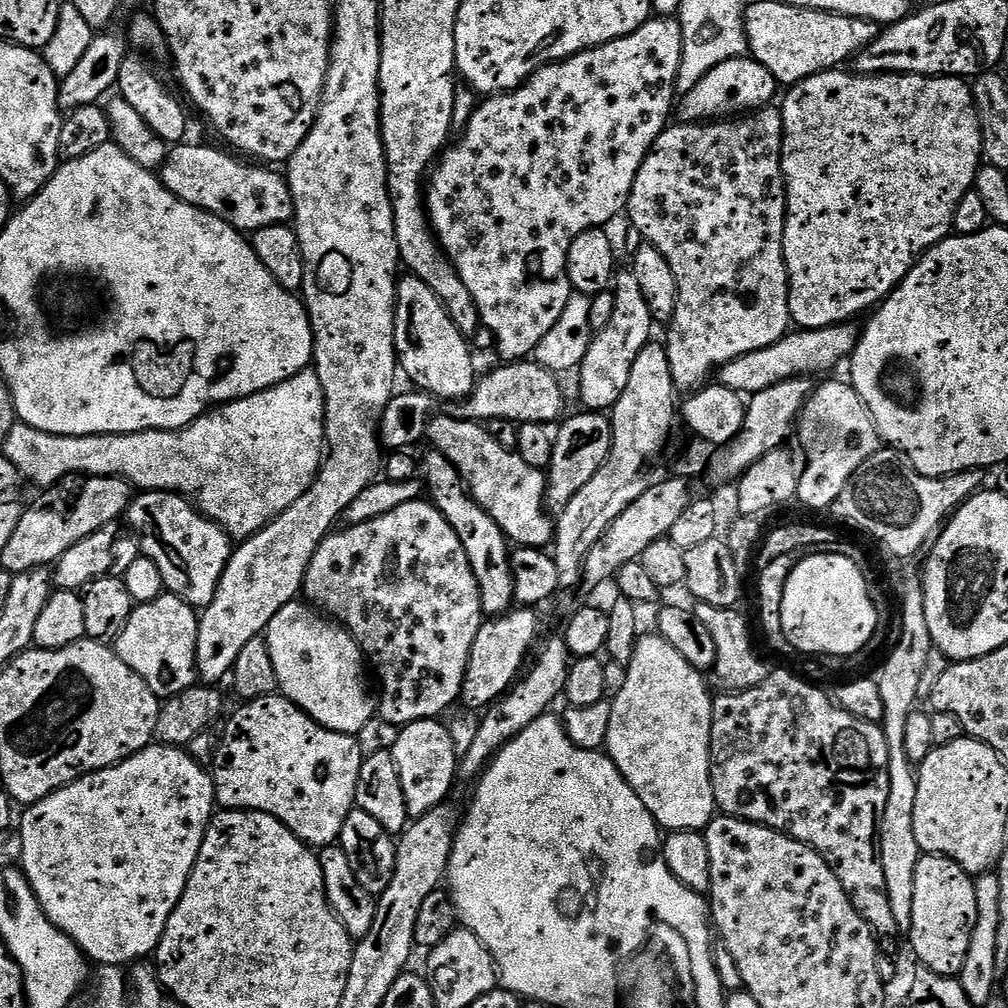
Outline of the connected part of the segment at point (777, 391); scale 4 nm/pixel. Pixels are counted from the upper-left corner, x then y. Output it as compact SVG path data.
M796 377L772 386L769 390L753 393L745 409L743 430L730 443L719 445L711 456L705 479L716 486L731 485L744 476L746 470L770 451L783 447L793 433L806 400L812 395L814 384L809 377Z

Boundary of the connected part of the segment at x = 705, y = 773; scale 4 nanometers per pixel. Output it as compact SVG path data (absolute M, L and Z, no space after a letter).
M659 634L641 635L636 641L634 658L630 658L626 667L628 669L626 686L622 686L622 694L618 694L611 701L612 714L610 734L606 745L607 755L611 756L618 766L618 770L624 775L626 782L634 790L634 794L638 794L638 798L642 798L642 806L646 806L646 810L650 810L650 814L655 818L661 829L668 832L677 832L678 830L701 831L708 827L709 822L714 819L718 812L714 790L712 789L712 701L714 696L713 693L708 693L708 684L704 681L707 680L705 673L699 672L694 666L690 666L690 662L686 662L686 658L682 658L682 654L678 654L678 650L674 650L674 646L670 646L670 642L666 642L666 638L662 638Z

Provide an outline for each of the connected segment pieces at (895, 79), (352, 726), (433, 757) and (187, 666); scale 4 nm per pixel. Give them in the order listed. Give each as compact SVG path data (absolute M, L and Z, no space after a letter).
M833 70L830 72L819 72L802 82L791 85L784 96L784 104L779 105L782 114L782 126L784 127L784 141L780 151L780 165L784 171L784 190L786 193L786 215L784 217L784 261L788 267L788 314L791 323L800 330L811 330L814 328L829 328L835 324L855 321L855 316L863 314L867 308L875 309L881 302L887 301L895 293L897 286L903 281L904 277L911 273L914 265L929 250L935 249L953 231L952 219L954 210L958 210L958 202L967 192L973 191L976 183L976 175L982 167L982 130L980 129L980 119L976 113L976 103L972 97L972 86L967 79L958 76L909 76L907 74L889 74L887 76L861 76L855 71Z
M293 602L286 605L278 614L274 614L274 618L268 623L266 629L266 639L270 646L270 658L274 658L274 674L276 675L279 691L288 699L294 701L311 720L318 722L324 728L329 728L331 732L358 734L362 730L362 726L366 726L366 722L370 722L374 718L374 696L373 693L372 696L368 693L368 684L364 681L364 668L366 672L364 652L358 646L356 639L349 634L347 628L325 618L315 607L309 606L307 603Z
M439 719L419 720L400 728L398 738L392 744L391 754L398 766L398 778L402 778L402 794L406 794L406 810L409 817L425 816L449 799L452 783L458 780L458 748Z
M165 594L145 604L136 604L124 629L117 634L114 650L154 695L167 698L197 683L196 647L198 646L197 609L182 598Z

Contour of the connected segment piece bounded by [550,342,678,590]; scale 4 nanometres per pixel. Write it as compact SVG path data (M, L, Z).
M656 343L642 346L638 358L634 358L626 390L622 390L622 398L618 398L610 410L612 445L606 462L602 462L598 474L594 474L594 478L590 478L590 482L586 482L586 486L578 490L578 494L574 494L574 498L570 498L568 505L555 517L554 547L550 555L558 566L561 589L567 590L581 583L584 559L586 554L590 554L594 542L598 542L614 518L638 502L638 498L642 498L642 494L646 494L661 475L660 463L672 436L672 423L678 420L678 389L670 370L667 347Z

